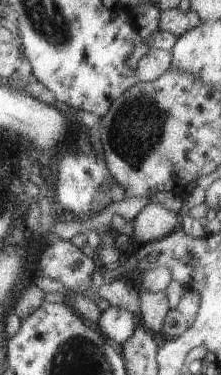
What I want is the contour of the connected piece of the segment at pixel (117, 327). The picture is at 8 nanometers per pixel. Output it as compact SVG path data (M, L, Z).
M109 306L107 310L103 311L95 326L118 346L126 343L138 327L134 313L114 306Z

